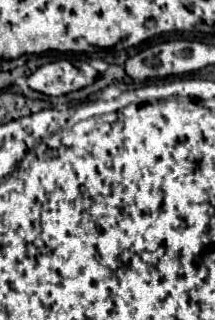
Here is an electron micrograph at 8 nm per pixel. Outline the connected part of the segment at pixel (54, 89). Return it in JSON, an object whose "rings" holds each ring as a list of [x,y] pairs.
{"rings":[[[66,59],[40,65],[32,75],[28,75],[28,85],[34,91],[54,97],[78,91],[90,83],[94,83],[94,67],[83,62],[81,68],[77,68]]]}

